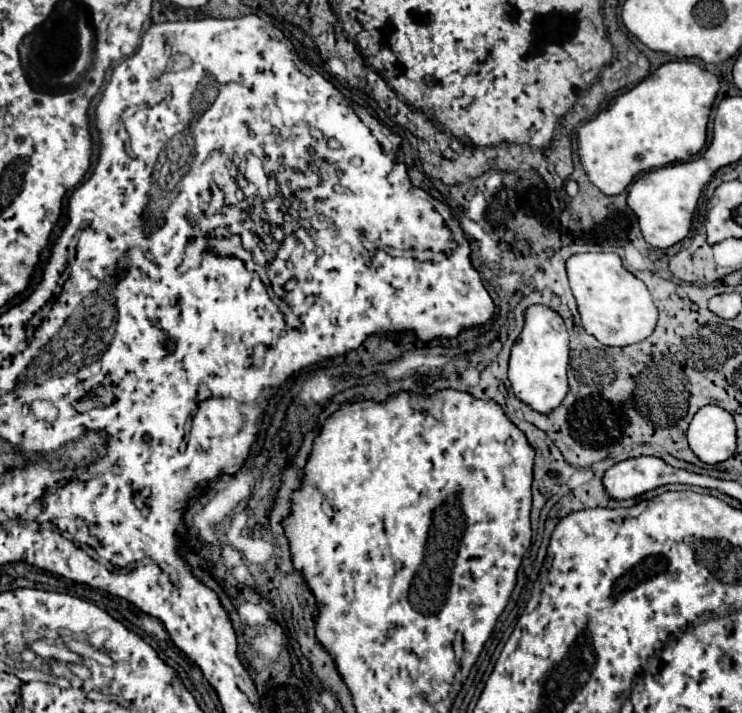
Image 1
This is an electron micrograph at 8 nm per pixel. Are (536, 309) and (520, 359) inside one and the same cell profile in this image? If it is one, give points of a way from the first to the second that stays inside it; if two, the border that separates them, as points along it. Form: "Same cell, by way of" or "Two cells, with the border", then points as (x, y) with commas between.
Same cell, by way of (538, 352)

